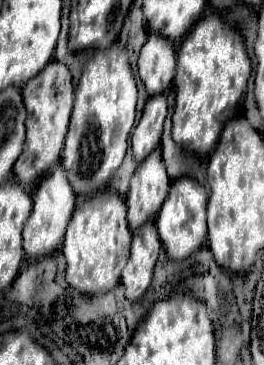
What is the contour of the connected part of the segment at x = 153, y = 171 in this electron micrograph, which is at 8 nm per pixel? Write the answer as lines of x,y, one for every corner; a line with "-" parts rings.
157,147
143,163
137,165
129,183
125,201
127,201
127,219
131,229
141,227
145,221
157,215
167,197
169,183
171,181
165,171
161,147

